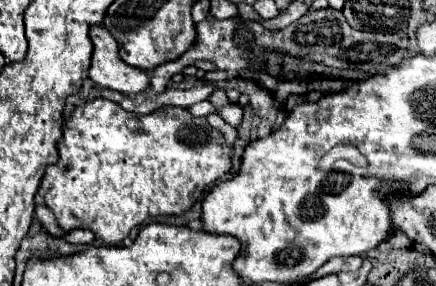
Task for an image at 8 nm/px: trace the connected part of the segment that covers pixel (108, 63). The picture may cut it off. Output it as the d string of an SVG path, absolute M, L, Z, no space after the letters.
M92 26L90 38L94 44L94 54L88 74L96 84L108 86L110 90L128 96L140 94L150 86L150 78L144 70L130 68L120 60L118 44L106 28Z

